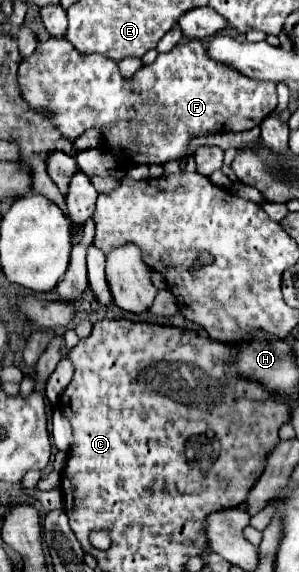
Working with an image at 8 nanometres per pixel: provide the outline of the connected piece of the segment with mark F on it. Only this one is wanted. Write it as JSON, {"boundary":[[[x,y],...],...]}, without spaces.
{"boundary":[[[48,38],[40,42],[30,58],[18,66],[18,86],[24,102],[38,110],[44,106],[48,120],[68,138],[76,140],[86,130],[98,130],[110,154],[120,166],[130,164],[166,164],[170,160],[186,158],[192,140],[200,136],[214,136],[226,132],[244,132],[258,126],[264,116],[272,114],[278,106],[276,84],[266,80],[250,80],[208,60],[202,40],[188,40],[176,44],[170,52],[158,54],[152,64],[142,66],[132,78],[124,78],[118,64],[102,54],[78,54],[66,38]]]}

